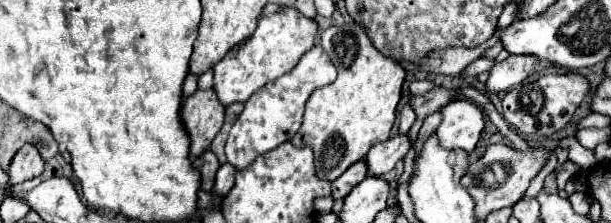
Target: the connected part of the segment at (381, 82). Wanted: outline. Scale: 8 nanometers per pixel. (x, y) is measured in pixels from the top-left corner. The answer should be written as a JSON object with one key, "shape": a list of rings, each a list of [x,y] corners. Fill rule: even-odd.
{"shape":[[[350,21],[342,27],[328,27],[320,45],[338,69],[334,83],[316,89],[308,103],[298,145],[312,147],[316,155],[316,173],[328,181],[340,177],[352,163],[366,157],[370,147],[390,137],[396,121],[396,107],[402,99],[406,71],[394,59],[384,57],[370,41],[362,23]]]}

